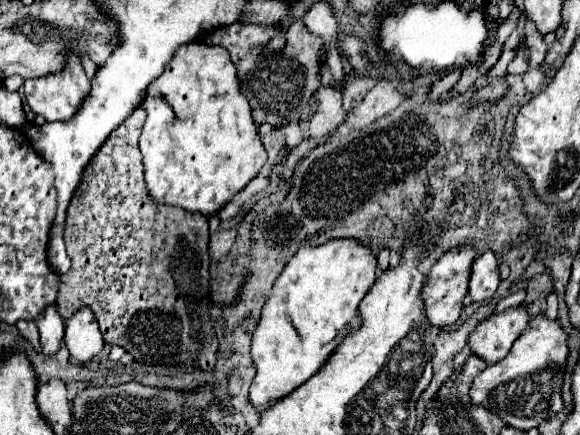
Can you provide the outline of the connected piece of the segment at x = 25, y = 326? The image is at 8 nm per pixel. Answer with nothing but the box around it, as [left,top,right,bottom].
[17,320,41,350]

